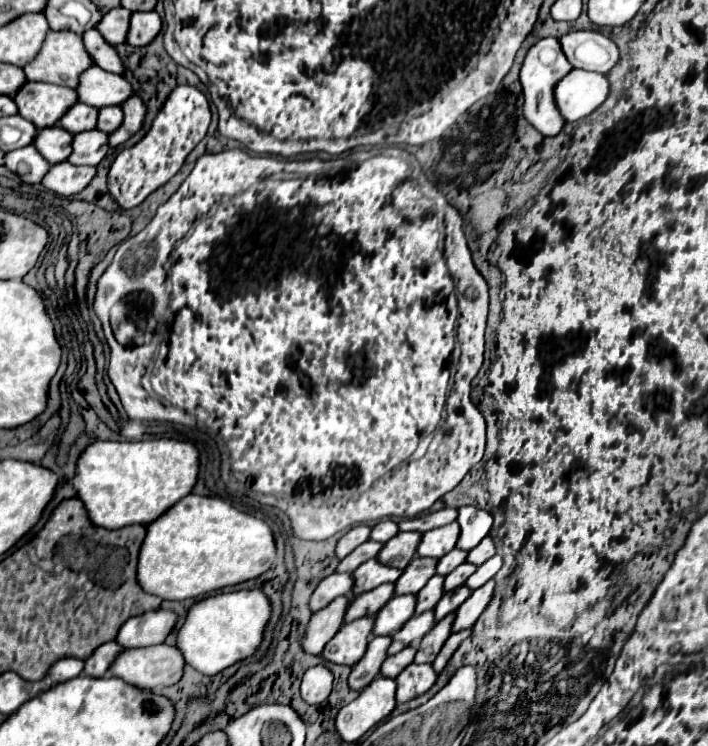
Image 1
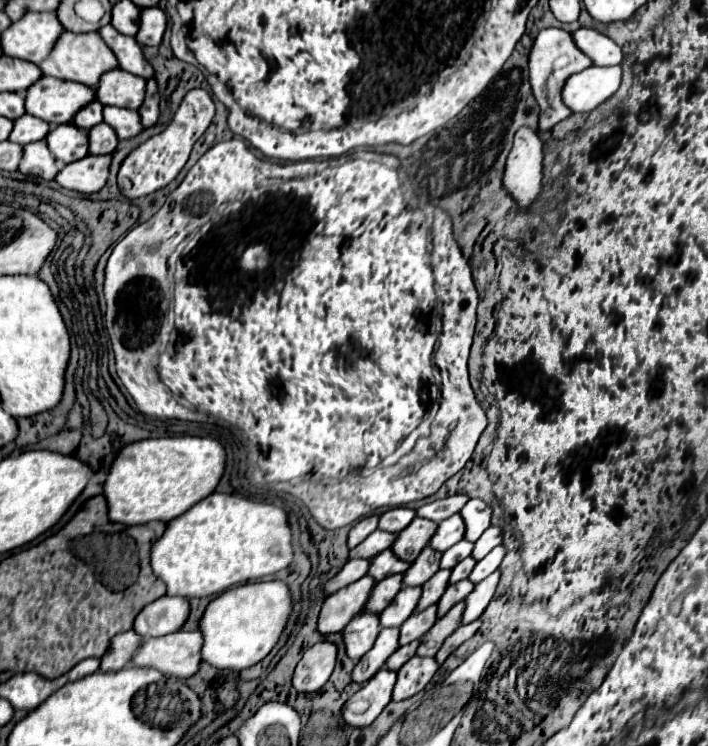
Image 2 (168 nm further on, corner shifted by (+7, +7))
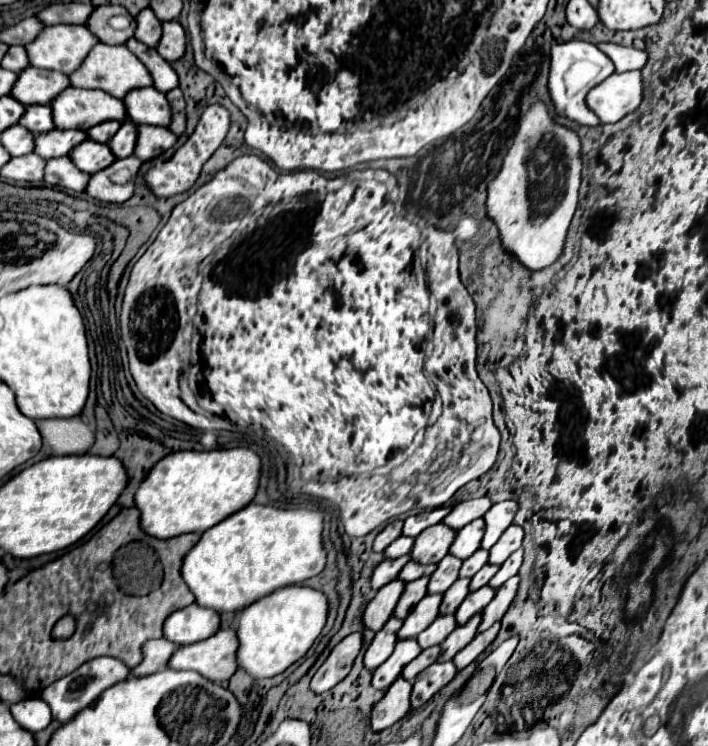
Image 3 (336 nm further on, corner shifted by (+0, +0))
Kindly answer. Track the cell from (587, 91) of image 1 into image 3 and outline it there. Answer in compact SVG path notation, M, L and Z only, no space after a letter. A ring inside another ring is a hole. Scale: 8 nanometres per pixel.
M641 70L611 74L587 94L587 106L603 124L615 124L635 112L643 100Z

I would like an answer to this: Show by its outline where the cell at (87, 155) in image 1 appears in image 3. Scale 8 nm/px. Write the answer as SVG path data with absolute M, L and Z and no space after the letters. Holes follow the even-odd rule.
M133 122L121 124L119 132L109 140L109 148L117 158L127 158L133 154L137 144L137 126Z

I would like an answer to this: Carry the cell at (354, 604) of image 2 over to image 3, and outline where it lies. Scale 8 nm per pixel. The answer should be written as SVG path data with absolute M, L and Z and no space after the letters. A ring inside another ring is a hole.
M393 580L393 582L389 582L389 586L383 586L365 610L365 616L363 616L365 628L371 628L375 632L381 630L385 626L385 622L393 616L393 610L397 606L403 590L405 590L405 582L401 582L401 580Z

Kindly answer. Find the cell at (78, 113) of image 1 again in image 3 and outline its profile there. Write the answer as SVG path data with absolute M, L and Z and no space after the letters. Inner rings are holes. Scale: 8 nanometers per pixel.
M103 122L103 124L97 124L97 126L93 126L91 130L87 130L87 134L89 134L89 138L93 140L93 142L103 142L103 144L107 144L113 136L115 136L115 132L119 130L119 122Z

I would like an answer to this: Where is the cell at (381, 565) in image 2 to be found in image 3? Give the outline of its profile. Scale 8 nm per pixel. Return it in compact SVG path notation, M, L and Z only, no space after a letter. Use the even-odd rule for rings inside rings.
M409 562L403 570L401 570L401 574L399 574L399 578L403 580L403 582L409 582L409 580L415 580L415 578L421 578L421 576L425 576L425 574L433 574L435 572L435 564L431 564L431 566L421 566L421 564L417 564L417 562Z

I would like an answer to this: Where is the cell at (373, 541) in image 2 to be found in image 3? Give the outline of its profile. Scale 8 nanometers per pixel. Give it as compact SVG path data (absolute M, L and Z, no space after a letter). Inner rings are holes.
M399 536L399 538L385 550L385 556L387 556L387 558L397 558L397 556L409 554L411 548L413 548L413 538L409 538L409 536Z

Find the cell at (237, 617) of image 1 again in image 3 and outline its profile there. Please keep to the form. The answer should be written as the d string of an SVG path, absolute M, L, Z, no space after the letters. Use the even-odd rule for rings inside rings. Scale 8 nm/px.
M285 586L255 602L241 612L237 626L239 652L237 662L255 678L271 678L285 672L291 664L301 660L321 634L329 612L329 600L323 592L307 586Z

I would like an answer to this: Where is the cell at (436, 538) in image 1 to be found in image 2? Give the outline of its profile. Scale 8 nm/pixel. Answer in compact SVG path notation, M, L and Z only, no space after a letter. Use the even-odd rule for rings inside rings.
M452 515L442 523L438 523L438 531L432 535L428 545L434 551L446 551L454 543L458 543L462 537L464 537L464 521L460 515Z

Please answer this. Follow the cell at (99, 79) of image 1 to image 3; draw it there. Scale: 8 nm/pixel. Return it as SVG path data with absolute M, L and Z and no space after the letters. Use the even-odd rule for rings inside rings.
M157 88L131 90L123 102L129 110L129 118L137 124L167 128L173 120L169 100Z

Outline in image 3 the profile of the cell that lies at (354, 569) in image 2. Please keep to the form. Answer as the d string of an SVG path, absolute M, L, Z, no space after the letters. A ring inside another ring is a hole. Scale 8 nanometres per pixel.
M407 554L407 556L401 556L401 558L395 558L395 560L383 560L377 568L375 568L375 572L373 572L373 578L371 578L371 586L375 588L375 590L379 590L379 588L383 588L385 584L389 584L391 580L395 580L397 576L399 576L399 572L401 572L401 568L407 564L411 560L411 556Z

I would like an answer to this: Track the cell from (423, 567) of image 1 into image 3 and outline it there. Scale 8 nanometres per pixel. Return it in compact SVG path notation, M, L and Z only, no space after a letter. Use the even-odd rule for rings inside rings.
M447 554L439 564L437 570L431 574L429 580L429 594L443 594L457 578L459 578L459 568L463 560Z

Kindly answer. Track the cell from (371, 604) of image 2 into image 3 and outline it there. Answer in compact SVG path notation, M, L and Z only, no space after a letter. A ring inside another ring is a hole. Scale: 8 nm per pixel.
M423 576L419 580L407 582L405 594L401 596L401 602L397 604L397 610L395 610L393 616L405 620L409 616L409 612L413 610L413 606L417 606L417 602L427 594L427 584L429 584L429 576Z

